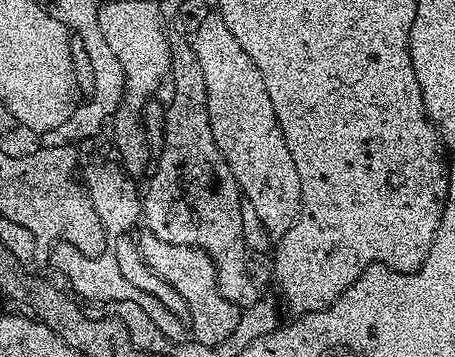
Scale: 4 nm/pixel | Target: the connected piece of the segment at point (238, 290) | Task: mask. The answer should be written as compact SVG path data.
M178 31L175 38L175 92L176 101L172 105L172 110L168 113L167 124L167 144L161 150L160 155L157 158L156 173L153 178L148 182L148 190L146 191L147 205L145 210L148 214L148 225L150 230L155 236L163 241L169 241L173 246L191 246L191 244L204 244L204 248L208 248L208 252L212 252L211 264L216 271L217 290L221 295L226 295L230 298L230 302L242 302L243 304L250 304L254 302L254 297L250 291L250 284L248 284L248 276L246 273L246 265L240 261L240 251L246 247L246 240L244 240L244 216L240 213L240 206L242 207L242 195L239 186L236 184L234 174L231 173L230 166L227 165L226 158L220 152L218 146L215 144L214 134L211 133L210 118L207 114L207 98L206 98L206 86L202 78L202 66L198 66L198 58L194 54L192 49L192 41L183 31Z

